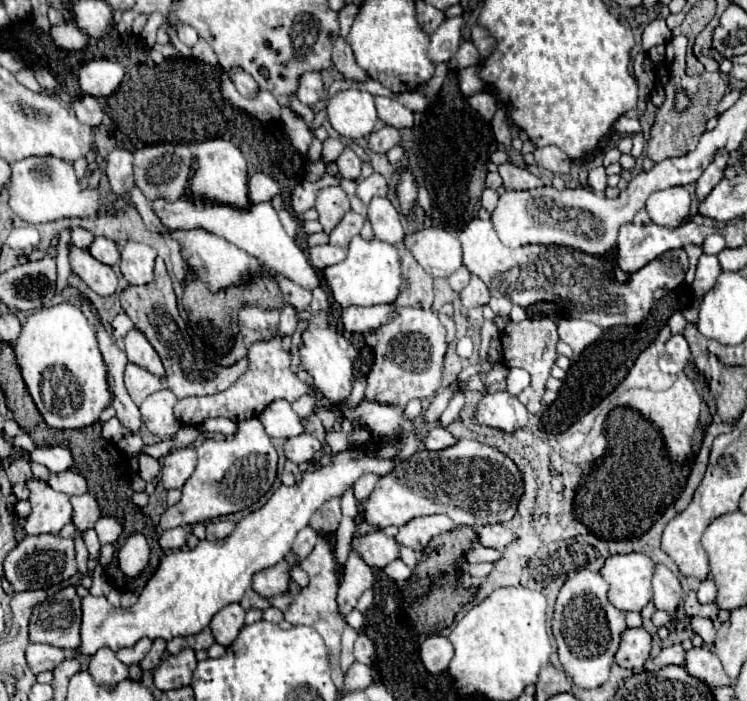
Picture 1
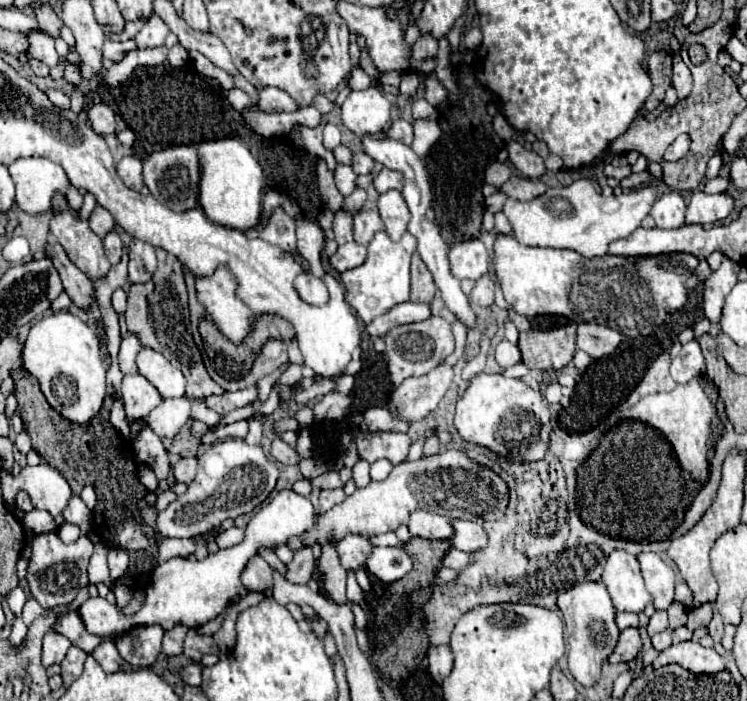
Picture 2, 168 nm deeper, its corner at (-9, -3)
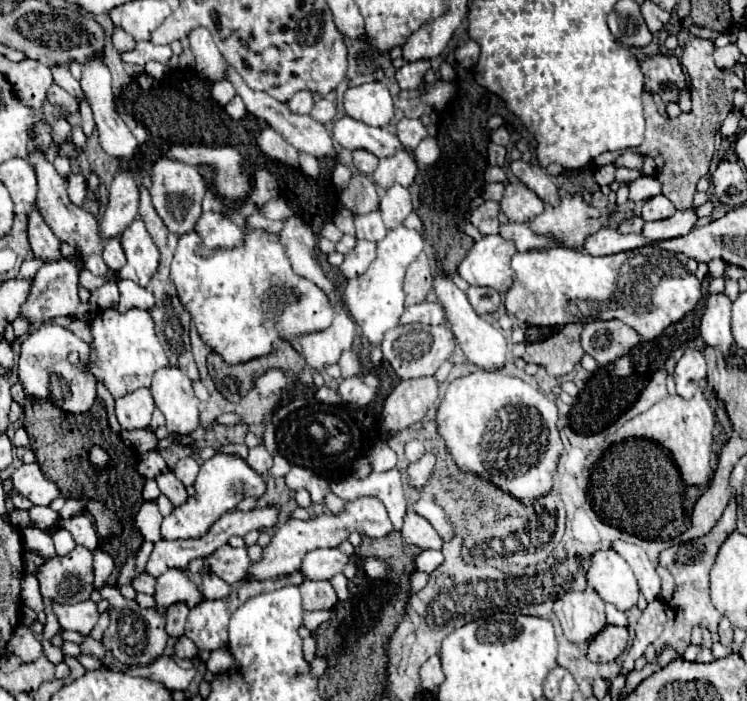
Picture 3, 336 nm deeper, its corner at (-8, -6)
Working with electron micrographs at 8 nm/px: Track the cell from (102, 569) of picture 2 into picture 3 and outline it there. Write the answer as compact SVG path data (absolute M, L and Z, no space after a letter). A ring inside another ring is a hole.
M104 586L100 594L104 600L108 600L108 612L110 612L110 626L106 628L102 638L106 650L110 650L116 660L128 666L146 666L156 658L160 658L168 642L168 634L164 630L166 618L158 614L156 608L140 608L136 600L122 598L118 588Z

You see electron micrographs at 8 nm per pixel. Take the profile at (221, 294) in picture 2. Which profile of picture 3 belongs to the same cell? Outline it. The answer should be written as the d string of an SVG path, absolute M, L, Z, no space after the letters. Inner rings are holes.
M256 228L246 234L242 246L214 250L210 256L200 256L200 246L202 238L196 230L178 238L170 282L204 344L220 354L226 364L266 356L276 340L292 342L302 334L330 326L334 316L328 296L314 282L294 274L280 234Z

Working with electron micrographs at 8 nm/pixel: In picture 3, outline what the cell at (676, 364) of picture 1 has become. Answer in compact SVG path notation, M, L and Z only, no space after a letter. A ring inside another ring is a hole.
M686 348L682 358L676 364L674 372L674 382L676 382L676 392L682 398L692 398L694 392L698 390L700 380L706 378L706 360L702 352Z

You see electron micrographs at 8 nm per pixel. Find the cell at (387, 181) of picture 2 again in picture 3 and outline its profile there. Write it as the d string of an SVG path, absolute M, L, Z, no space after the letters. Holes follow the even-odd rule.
M398 150L394 158L380 158L380 166L372 174L372 178L382 188L390 188L396 182L402 186L410 186L414 182L416 172L418 172L416 158L408 150Z

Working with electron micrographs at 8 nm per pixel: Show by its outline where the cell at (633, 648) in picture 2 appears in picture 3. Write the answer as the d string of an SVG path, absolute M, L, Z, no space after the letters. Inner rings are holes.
M606 624L606 630L602 630L598 638L592 638L588 642L586 656L590 658L590 662L612 662L624 652L626 642L628 642L626 628Z

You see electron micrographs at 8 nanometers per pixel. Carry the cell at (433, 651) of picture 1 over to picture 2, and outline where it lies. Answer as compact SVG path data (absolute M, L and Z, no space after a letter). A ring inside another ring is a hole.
M439 645L439 647L433 647L429 649L429 673L431 677L437 681L437 683L443 683L443 679L451 673L453 669L453 651L449 645Z

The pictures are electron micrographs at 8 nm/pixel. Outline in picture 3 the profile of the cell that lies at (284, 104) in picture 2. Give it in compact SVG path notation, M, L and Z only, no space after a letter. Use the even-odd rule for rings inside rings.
M302 90L302 92L294 94L292 100L288 100L290 110L292 112L298 112L298 114L308 114L312 110L312 104L314 104L312 92L308 92L308 90Z

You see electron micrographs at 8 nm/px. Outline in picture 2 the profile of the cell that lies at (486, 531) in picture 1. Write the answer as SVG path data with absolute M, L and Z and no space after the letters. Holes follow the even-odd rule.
M455 519L453 527L455 527L455 535L451 537L451 543L453 543L455 549L473 553L473 551L481 551L483 547L487 547L489 535L487 535L487 531L483 529L481 523Z

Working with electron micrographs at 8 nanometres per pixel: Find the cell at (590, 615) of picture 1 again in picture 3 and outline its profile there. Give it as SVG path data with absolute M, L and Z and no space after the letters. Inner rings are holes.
M592 588L570 592L556 600L554 614L560 620L566 638L574 644L586 644L606 626L604 602Z

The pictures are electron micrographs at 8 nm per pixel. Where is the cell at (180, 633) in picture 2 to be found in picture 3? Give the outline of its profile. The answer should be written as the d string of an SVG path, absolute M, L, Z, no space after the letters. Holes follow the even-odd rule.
M176 602L174 606L170 606L170 610L166 612L166 632L174 638L180 638L184 634L184 624L186 624L186 616L188 616L188 606L184 602Z

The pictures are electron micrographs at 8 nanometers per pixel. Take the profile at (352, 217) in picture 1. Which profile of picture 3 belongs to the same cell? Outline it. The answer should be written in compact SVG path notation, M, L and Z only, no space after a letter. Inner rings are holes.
M370 212L370 214L362 214L362 216L354 216L354 224L356 224L356 238L364 238L364 240L372 240L372 242L380 242L388 228L382 222L380 212Z

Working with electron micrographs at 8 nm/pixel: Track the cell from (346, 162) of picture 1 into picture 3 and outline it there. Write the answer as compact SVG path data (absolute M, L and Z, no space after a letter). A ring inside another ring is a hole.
M354 150L352 156L354 156L354 166L364 174L372 174L378 168L378 158L368 150Z

